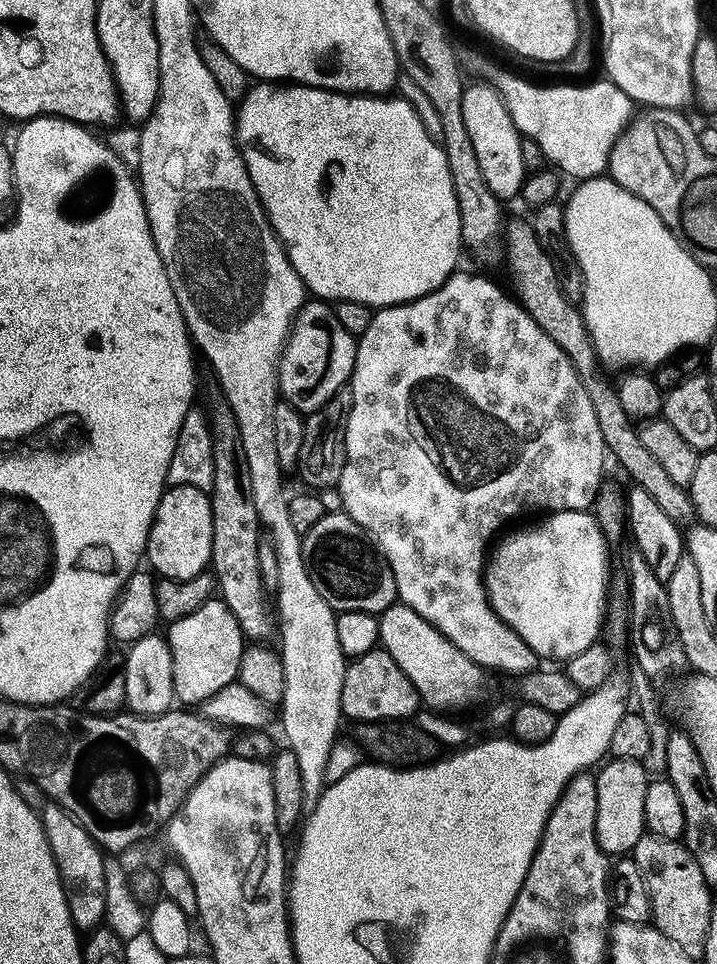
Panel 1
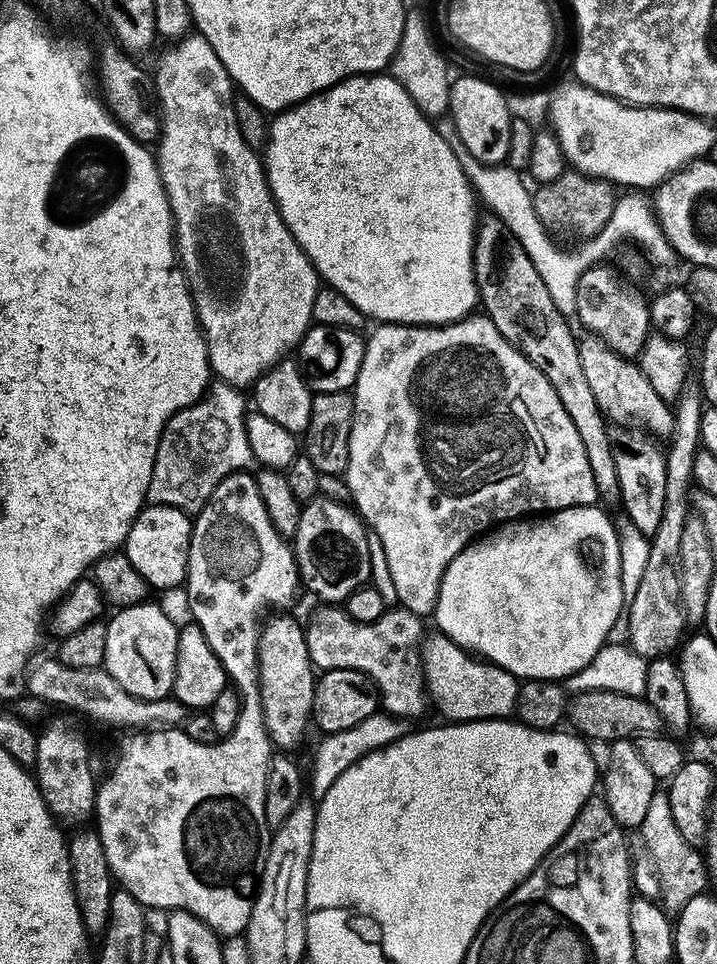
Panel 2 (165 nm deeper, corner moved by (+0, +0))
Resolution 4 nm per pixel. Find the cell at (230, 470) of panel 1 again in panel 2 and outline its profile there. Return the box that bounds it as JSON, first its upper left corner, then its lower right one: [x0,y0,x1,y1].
[260,614,318,750]

